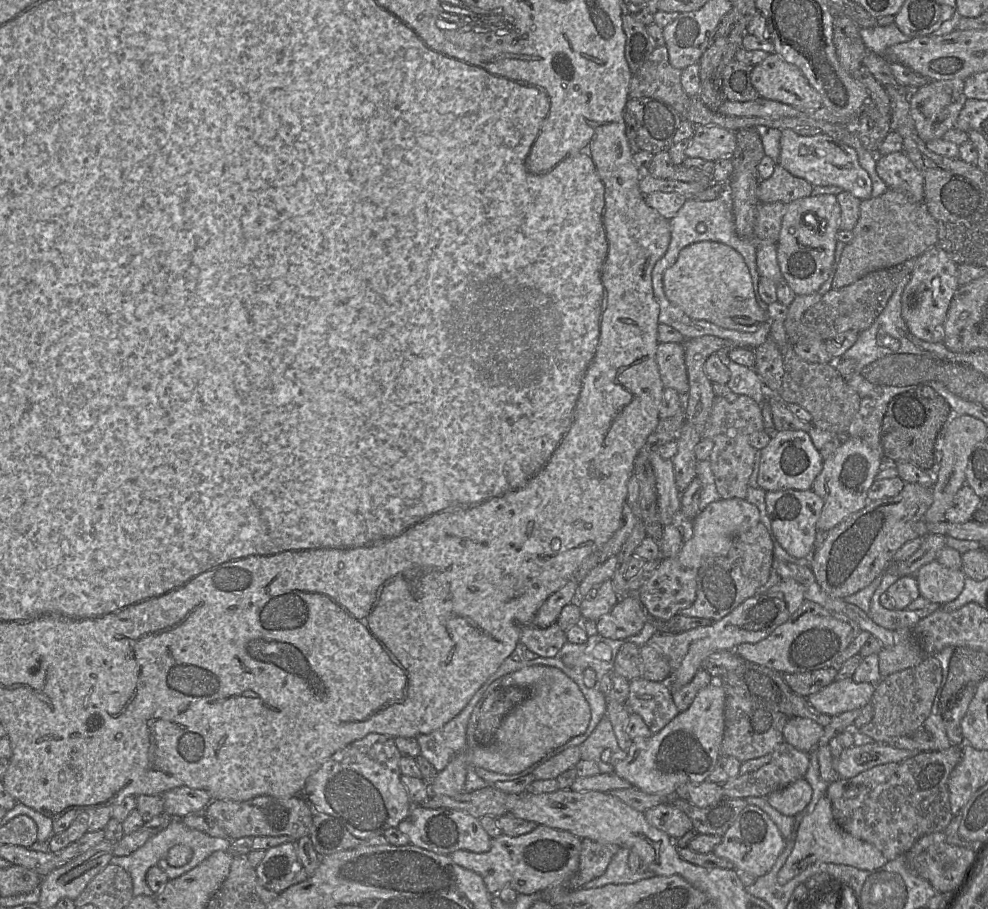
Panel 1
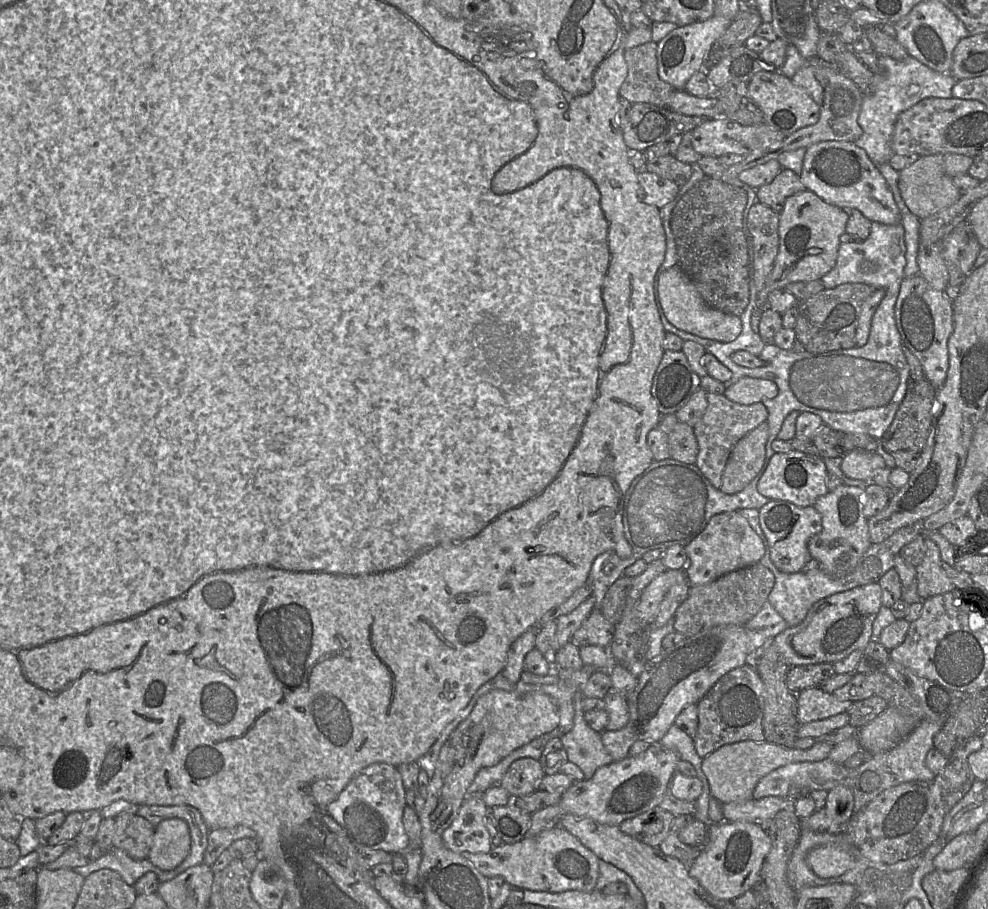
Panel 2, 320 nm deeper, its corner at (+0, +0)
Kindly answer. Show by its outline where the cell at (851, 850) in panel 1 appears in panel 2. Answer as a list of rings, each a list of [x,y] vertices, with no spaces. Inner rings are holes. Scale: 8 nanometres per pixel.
[[[820,846],[806,855],[809,868],[820,878],[838,877],[855,866],[855,859],[846,847]]]

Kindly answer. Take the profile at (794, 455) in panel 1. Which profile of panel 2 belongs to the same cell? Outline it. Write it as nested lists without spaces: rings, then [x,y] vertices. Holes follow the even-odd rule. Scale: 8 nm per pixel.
[[[796,449],[787,453],[775,452],[758,482],[757,490],[770,500],[788,501],[799,507],[813,506],[817,498],[829,491],[826,485],[827,473],[824,459],[820,456]]]

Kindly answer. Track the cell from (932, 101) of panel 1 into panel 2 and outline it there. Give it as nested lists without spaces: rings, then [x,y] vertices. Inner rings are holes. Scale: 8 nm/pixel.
[[[942,154],[920,156],[917,161],[899,171],[898,187],[909,210],[921,220],[950,207],[961,195],[946,173]]]

